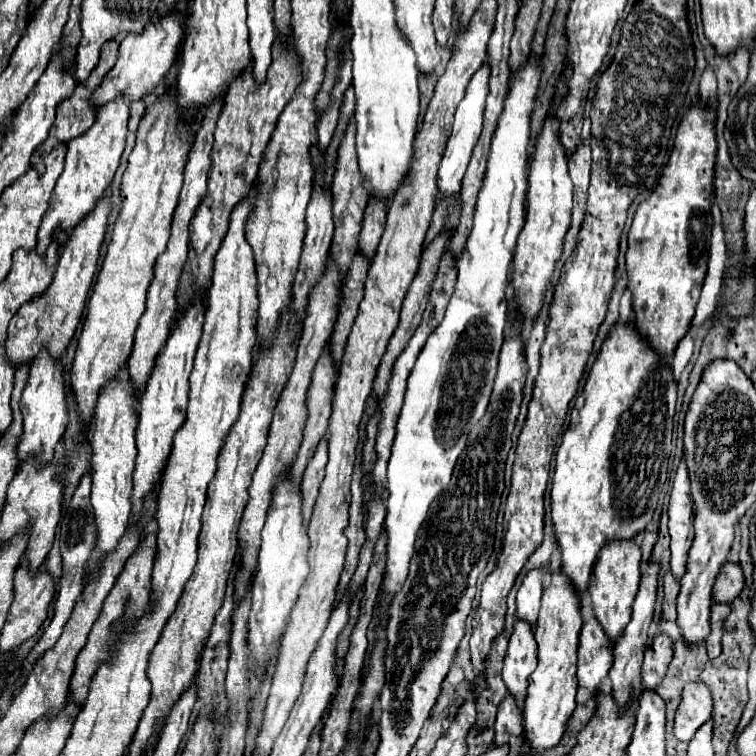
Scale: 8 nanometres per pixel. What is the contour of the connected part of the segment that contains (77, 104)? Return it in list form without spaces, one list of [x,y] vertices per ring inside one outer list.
[[[77,85],[75,93],[59,105],[53,125],[53,137],[59,143],[69,143],[73,137],[79,137],[85,133],[85,129],[89,129],[89,125],[93,125],[95,111],[89,105],[89,97],[91,93],[83,85]]]

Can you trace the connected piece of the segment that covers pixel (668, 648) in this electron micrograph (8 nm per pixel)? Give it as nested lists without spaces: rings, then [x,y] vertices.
[[[659,633],[655,641],[647,647],[643,659],[643,681],[647,689],[653,691],[663,681],[671,659],[673,659],[673,641],[667,633]]]

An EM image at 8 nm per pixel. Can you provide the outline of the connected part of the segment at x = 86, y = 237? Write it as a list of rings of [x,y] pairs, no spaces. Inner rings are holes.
[[[103,195],[97,201],[97,207],[71,231],[71,237],[65,241],[63,251],[59,255],[55,277],[53,277],[51,285],[47,287],[47,291],[43,295],[39,295],[37,299],[33,299],[31,303],[23,305],[17,311],[17,315],[11,319],[9,337],[5,341],[5,347],[9,353],[9,361],[13,361],[15,369],[23,363],[31,365],[41,349],[47,349],[53,359],[59,359],[65,353],[69,341],[73,339],[73,335],[77,331],[83,309],[85,309],[85,299],[89,295],[93,275],[97,269],[99,247],[105,237],[109,211],[111,211],[109,197]]]

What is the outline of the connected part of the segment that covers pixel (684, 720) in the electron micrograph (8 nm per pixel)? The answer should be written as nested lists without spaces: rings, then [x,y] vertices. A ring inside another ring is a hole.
[[[687,683],[681,693],[681,703],[673,721],[673,735],[679,741],[691,741],[693,733],[711,717],[713,699],[705,683]]]

